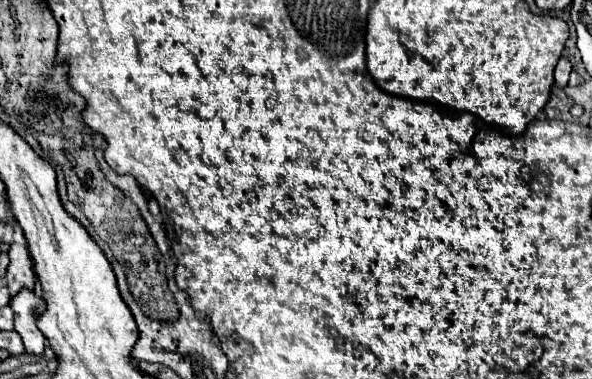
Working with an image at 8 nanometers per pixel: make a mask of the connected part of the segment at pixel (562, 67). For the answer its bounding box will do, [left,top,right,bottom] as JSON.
[556,58,572,88]

